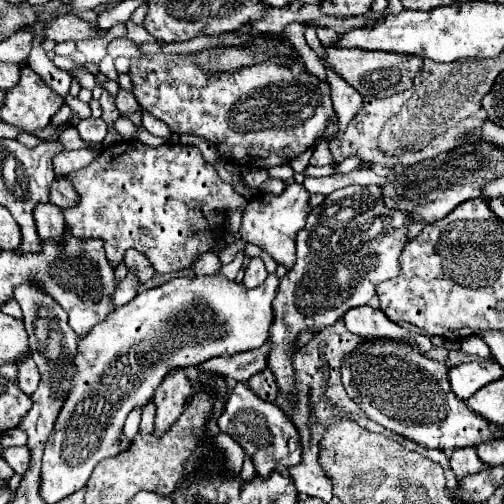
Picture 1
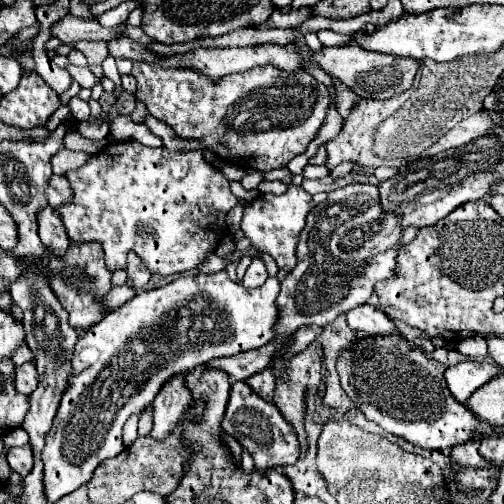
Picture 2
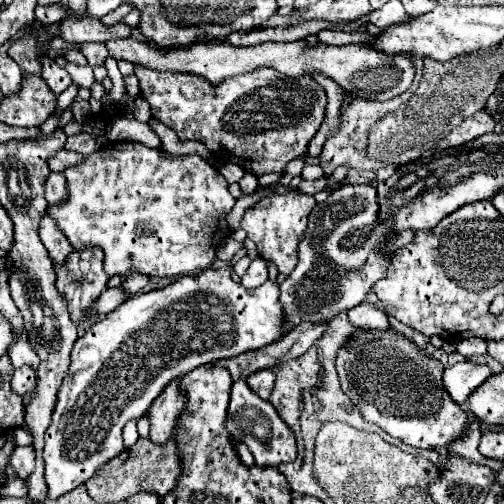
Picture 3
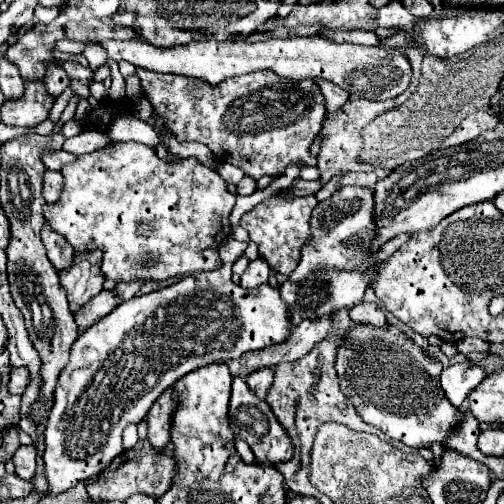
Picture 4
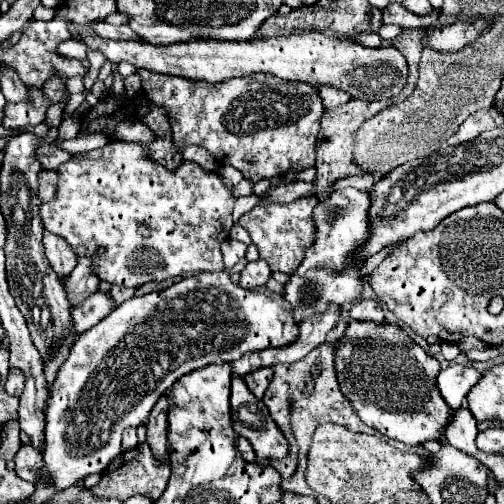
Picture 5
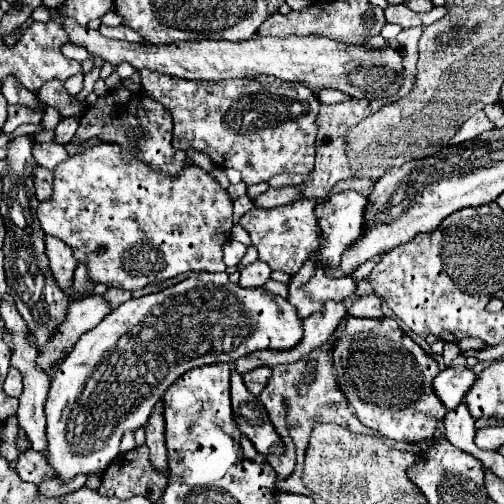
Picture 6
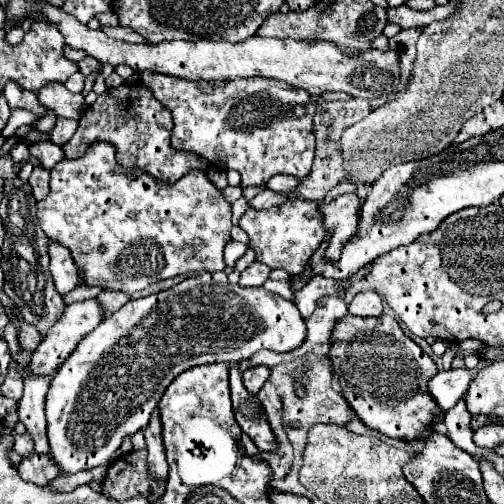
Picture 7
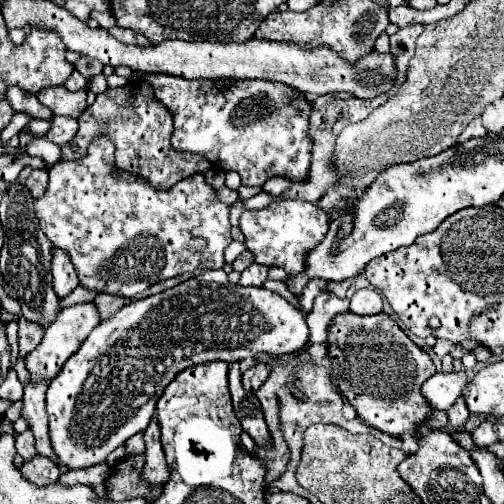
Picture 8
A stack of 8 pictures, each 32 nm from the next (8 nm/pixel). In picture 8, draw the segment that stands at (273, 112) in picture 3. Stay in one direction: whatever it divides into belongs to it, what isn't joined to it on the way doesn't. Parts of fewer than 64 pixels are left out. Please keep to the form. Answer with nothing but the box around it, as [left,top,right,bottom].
[144,74,314,186]

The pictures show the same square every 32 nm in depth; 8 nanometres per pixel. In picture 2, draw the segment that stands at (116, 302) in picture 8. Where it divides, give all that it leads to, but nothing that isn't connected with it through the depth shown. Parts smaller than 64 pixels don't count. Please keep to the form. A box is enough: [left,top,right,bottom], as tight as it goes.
[128,252,152,290]

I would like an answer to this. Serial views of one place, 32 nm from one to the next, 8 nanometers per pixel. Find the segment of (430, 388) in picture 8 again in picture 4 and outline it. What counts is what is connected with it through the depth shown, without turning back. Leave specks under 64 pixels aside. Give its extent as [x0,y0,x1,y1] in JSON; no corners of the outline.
[440,360,488,408]

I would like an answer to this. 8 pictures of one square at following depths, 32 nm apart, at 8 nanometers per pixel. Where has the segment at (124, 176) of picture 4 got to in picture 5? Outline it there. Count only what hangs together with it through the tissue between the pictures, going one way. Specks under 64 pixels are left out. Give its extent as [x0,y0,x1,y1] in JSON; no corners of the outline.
[40,142,236,286]

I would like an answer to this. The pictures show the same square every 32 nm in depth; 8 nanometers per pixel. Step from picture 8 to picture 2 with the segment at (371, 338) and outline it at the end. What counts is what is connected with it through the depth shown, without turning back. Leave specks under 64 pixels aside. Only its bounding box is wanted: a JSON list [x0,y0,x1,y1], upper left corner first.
[338,336,486,450]

